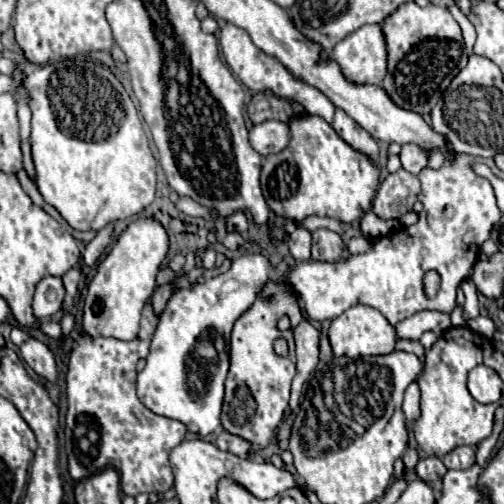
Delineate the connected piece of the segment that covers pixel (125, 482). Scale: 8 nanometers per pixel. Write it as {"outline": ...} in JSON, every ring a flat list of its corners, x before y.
{"outline":[[148,303,142,311,136,339,118,341,82,333,72,349,66,375,68,411,64,449,68,455,68,473,74,481,96,473,96,467,114,467,118,469,122,491,132,497,154,491,166,493,174,485,168,453,184,441,188,429,180,421,152,413,136,397,136,365,148,355,154,329,156,317]]}

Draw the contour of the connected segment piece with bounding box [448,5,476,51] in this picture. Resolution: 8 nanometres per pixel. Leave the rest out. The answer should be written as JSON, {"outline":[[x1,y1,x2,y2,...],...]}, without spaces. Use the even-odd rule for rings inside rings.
{"outline":[[454,5,454,7,448,7,452,11,452,15,456,17,456,21,462,25,462,35,464,35,464,41,466,41,466,47,468,51,472,51,474,47,474,41,476,41,476,29,472,27,472,23,466,19,466,15,462,15,462,11]]}

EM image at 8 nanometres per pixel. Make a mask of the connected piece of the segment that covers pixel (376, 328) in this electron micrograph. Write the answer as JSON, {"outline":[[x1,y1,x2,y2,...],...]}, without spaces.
{"outline":[[360,305,360,307,352,307,348,311,344,311,340,317,336,317,330,325,328,331,330,337,330,345,336,357,346,355,346,357,364,357,364,355,388,355,394,351,398,335,394,325,388,323,388,319,384,319,384,315,372,307]]}

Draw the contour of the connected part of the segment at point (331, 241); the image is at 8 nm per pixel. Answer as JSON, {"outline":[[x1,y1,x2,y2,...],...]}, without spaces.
{"outline":[[316,229,312,233,312,259,338,261,344,251,344,241,330,229]]}

